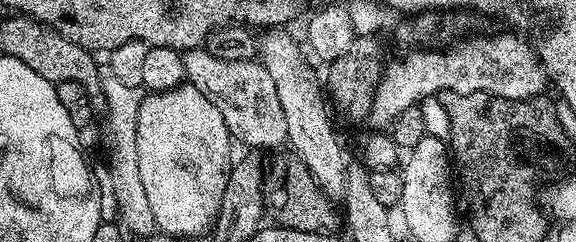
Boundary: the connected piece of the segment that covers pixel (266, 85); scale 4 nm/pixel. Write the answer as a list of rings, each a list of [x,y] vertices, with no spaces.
[[[207,48],[186,50],[183,55],[187,81],[200,89],[221,110],[226,128],[239,145],[241,142],[244,146],[275,151],[287,143],[288,125],[282,104],[278,101],[278,88],[274,88],[270,72],[266,72],[259,61],[222,60],[215,58]]]

